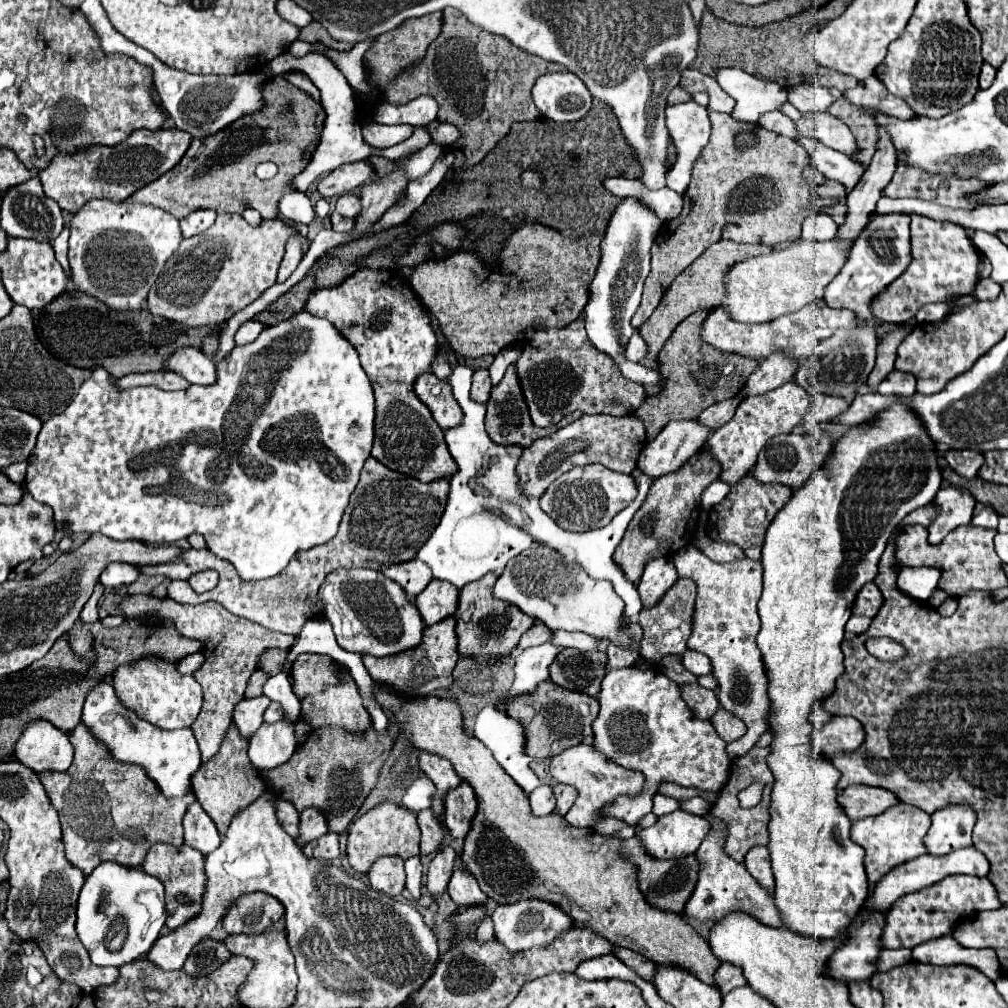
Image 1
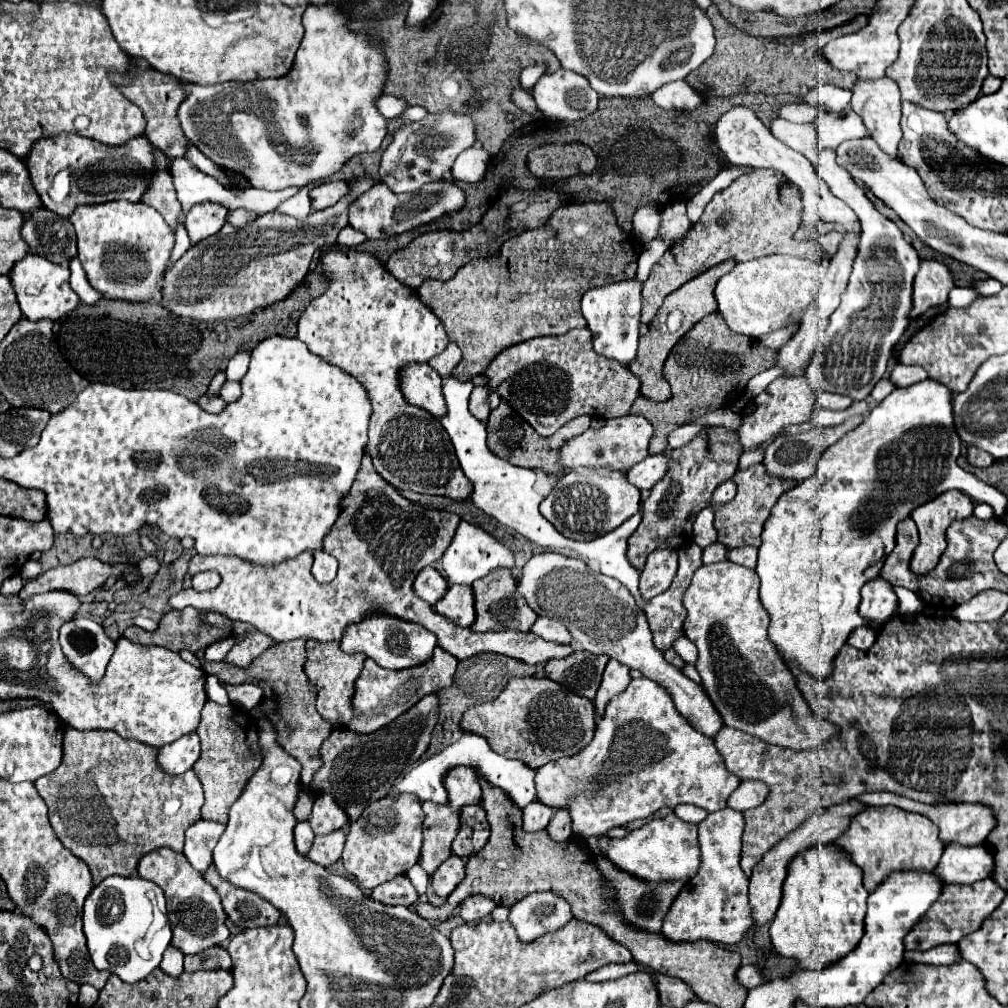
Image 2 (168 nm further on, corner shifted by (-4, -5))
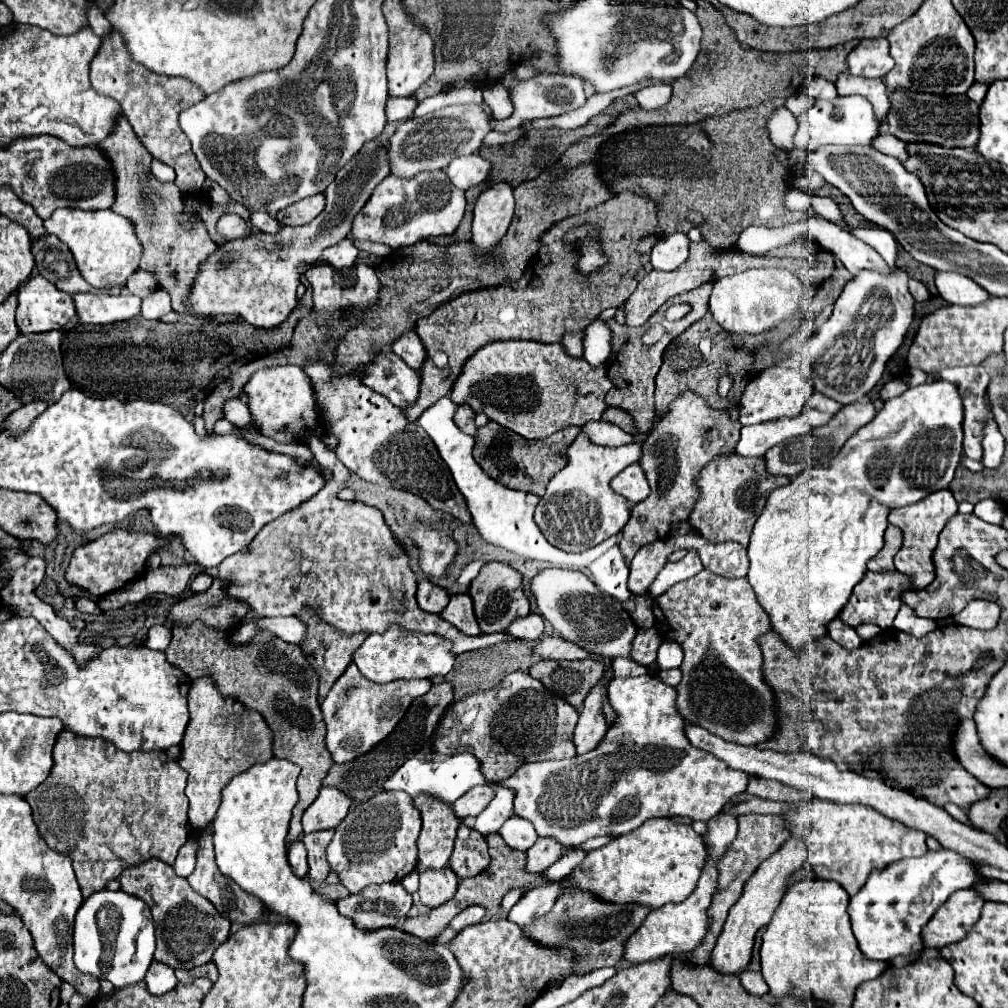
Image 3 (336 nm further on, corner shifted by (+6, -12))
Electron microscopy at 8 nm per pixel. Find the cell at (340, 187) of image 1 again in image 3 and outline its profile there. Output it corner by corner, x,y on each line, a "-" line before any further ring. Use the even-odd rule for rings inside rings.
317,194
317,196
309,196
305,200
299,200
297,204
283,208
277,212
277,222
283,226
303,226
307,222
311,222
325,206
325,196

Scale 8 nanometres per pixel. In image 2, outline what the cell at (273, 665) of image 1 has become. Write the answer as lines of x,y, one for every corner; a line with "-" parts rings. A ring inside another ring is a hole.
299,639
299,641
289,641
289,643
275,643
263,655
259,655
247,669
229,667
223,661
203,663
203,651
197,653
197,659
201,661
207,675
217,675
221,681
229,685
253,683
253,685
263,687
265,695
261,701
261,719
267,719
275,725
279,733
277,741
289,755
293,755
301,763
301,781
309,783
313,773
321,767
319,747
327,739
333,727
315,709
315,689
309,687
307,675
303,671
305,641

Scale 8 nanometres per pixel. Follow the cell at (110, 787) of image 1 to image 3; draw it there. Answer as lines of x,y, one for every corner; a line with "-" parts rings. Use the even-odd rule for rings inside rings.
63,730
59,734
53,748
53,758
55,760
51,774
43,784
31,790
25,800
31,804
33,820
47,846
73,860
73,870
83,898
89,898
93,892
103,890
103,886
109,880
119,878
125,868
135,866
151,856
167,864
175,862
179,848
185,844
185,840
189,840
185,796
187,772
181,770
177,762
169,760
165,752
121,752
101,738
85,738
69,730

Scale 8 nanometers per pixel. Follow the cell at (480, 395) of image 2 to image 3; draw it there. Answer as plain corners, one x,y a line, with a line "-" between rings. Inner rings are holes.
463,404
463,406
459,406
459,408
457,408
457,412
455,412
453,420
455,420
457,428
459,428
459,430
463,430
465,434
471,434
471,436
475,436
475,434
477,434
477,426
475,426
475,412
473,412
467,404

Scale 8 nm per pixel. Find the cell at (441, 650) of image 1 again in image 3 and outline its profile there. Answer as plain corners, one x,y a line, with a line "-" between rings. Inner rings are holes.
349,664
329,690
327,698
321,702
327,722
327,748
331,750
335,764
349,764
385,740
385,736
389,736
405,716
411,702
429,688
431,680
397,680
389,684
375,684
361,676
355,664

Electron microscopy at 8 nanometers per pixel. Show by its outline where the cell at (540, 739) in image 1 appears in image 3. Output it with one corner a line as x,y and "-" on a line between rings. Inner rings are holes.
513,672
507,676
507,682
483,692
469,694
459,702
449,706
437,724
437,734
431,740
431,750
439,754
453,754
453,752
473,752
481,764
481,774
487,780
505,780
509,778
521,764
527,762
541,762
541,760
559,760
559,758
573,758
573,730
577,724
577,710
567,704
563,698
549,694
549,690
535,678
525,672

